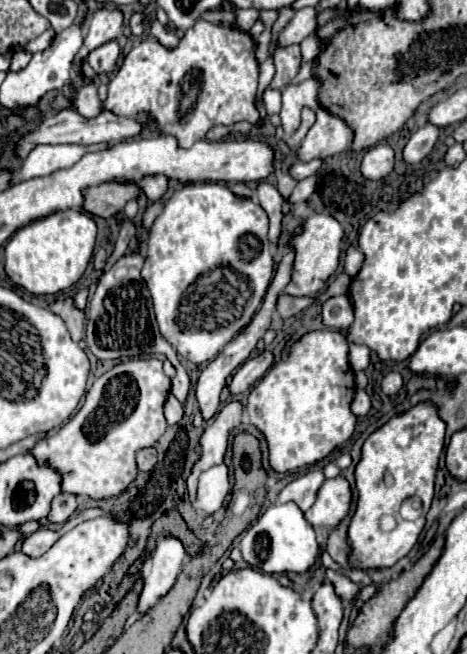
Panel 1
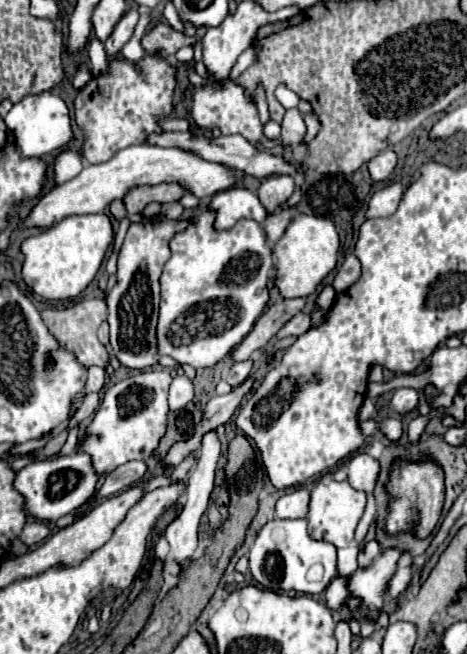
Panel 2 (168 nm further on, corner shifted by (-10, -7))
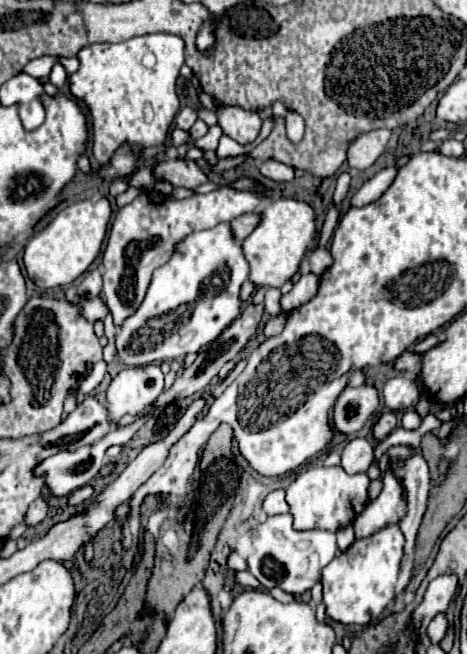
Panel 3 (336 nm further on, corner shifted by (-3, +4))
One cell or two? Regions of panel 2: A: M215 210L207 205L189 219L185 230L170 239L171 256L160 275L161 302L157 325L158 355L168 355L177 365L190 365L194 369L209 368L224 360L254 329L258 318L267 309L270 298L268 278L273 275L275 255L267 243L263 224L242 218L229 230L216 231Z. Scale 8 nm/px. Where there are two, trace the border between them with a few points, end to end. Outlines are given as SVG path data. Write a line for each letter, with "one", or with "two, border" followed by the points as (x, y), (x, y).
A: one

